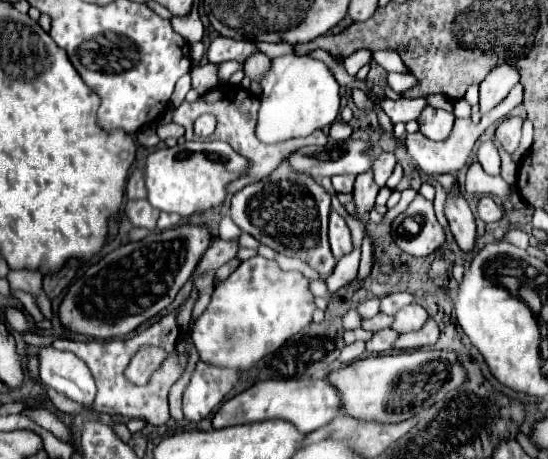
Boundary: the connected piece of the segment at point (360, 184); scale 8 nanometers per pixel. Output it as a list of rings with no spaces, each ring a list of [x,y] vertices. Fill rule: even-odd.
[[[367,170],[367,174],[359,174],[355,180],[355,204],[357,204],[357,218],[361,218],[365,212],[369,212],[375,204],[379,188],[375,186],[373,174],[371,170]]]

